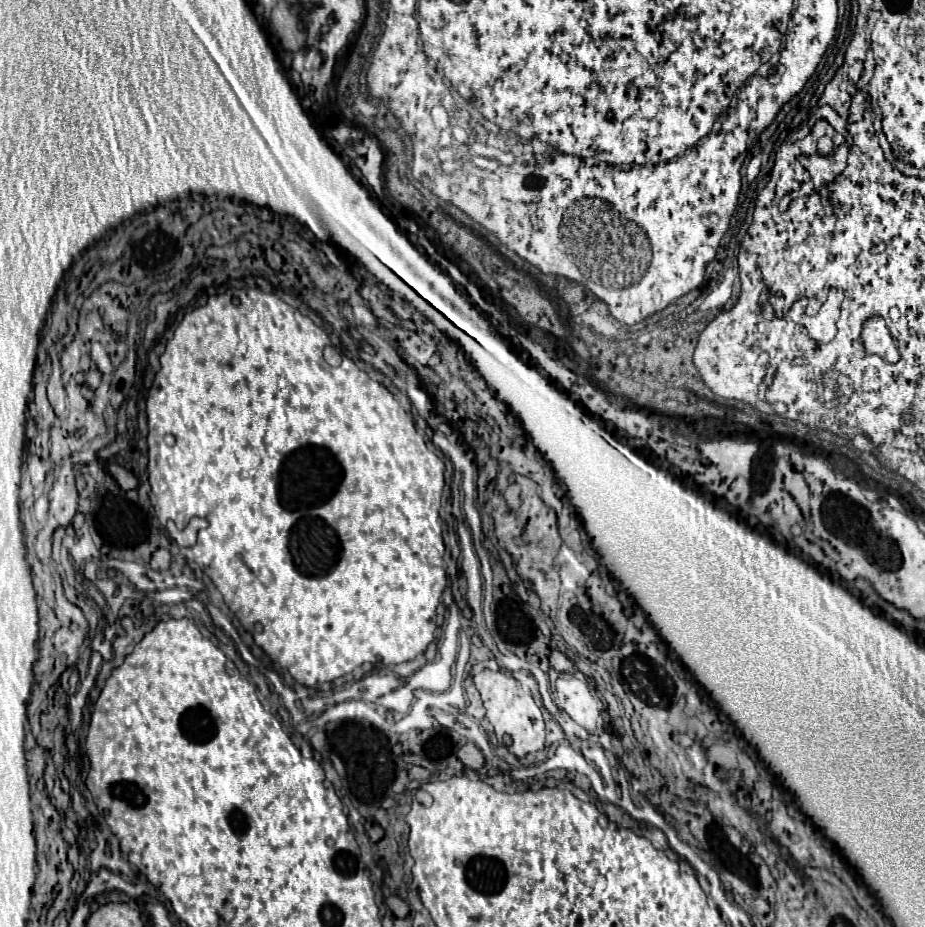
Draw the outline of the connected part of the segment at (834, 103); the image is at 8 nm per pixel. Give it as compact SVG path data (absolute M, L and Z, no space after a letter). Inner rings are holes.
M837 72L837 74L833 76L833 80L825 86L825 90L812 112L814 112L816 108L823 106L823 104L829 104L829 106L835 108L843 118L847 118L847 116L849 116L849 102L851 102L851 96L853 96L855 92L857 92L857 88L855 88L855 84L849 80L849 76L847 76L845 72Z

